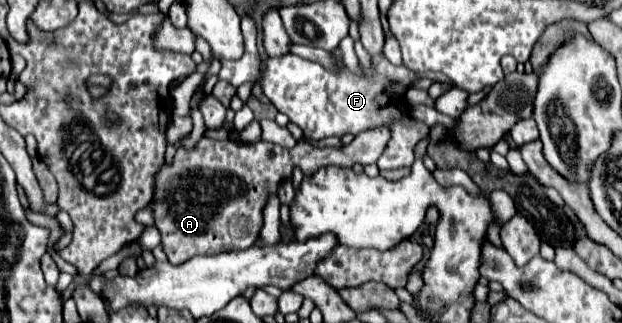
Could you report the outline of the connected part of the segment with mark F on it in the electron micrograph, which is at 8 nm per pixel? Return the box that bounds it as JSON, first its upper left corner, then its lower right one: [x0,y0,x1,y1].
[219,17,429,169]

